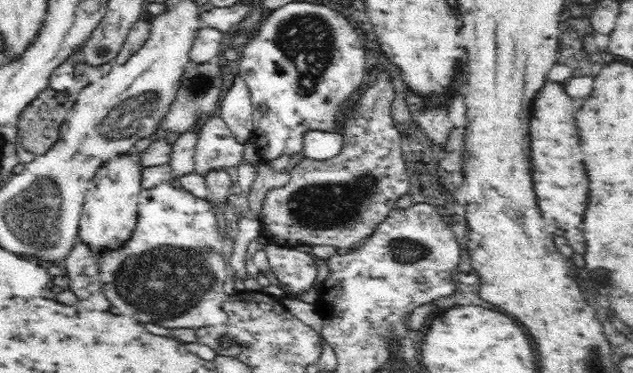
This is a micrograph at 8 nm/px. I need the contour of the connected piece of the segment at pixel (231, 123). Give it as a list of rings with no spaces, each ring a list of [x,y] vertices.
[[[236,77],[234,84],[219,103],[220,117],[227,123],[238,143],[245,143],[250,139],[256,124],[251,97],[247,90],[244,80]]]

